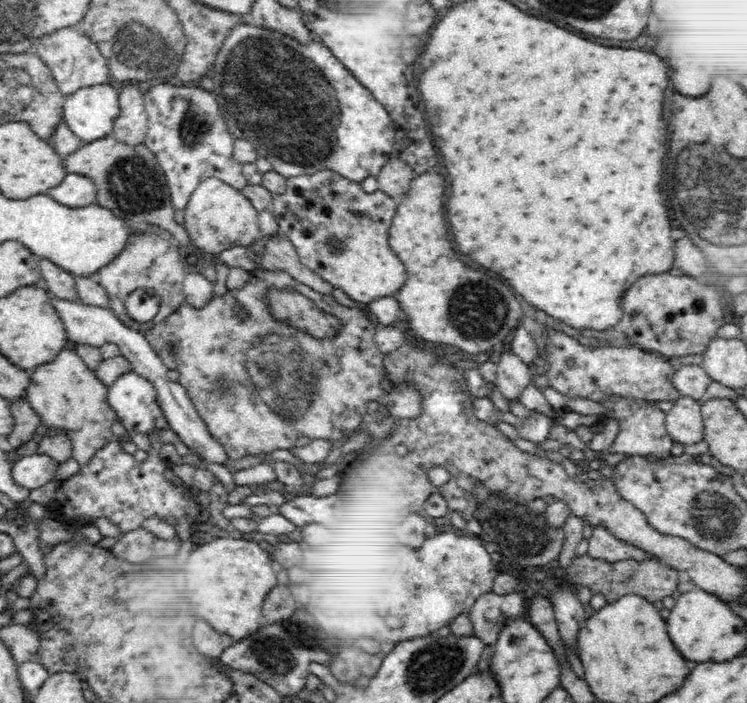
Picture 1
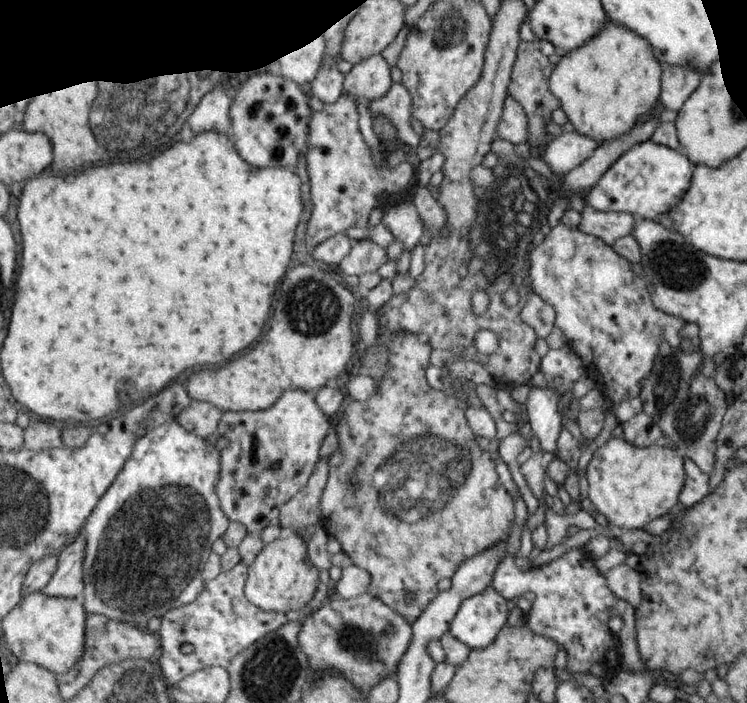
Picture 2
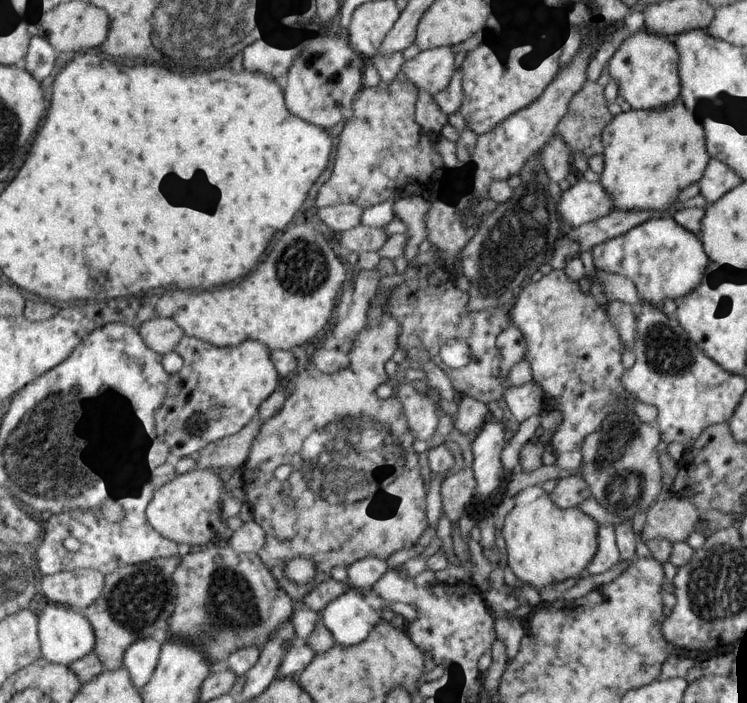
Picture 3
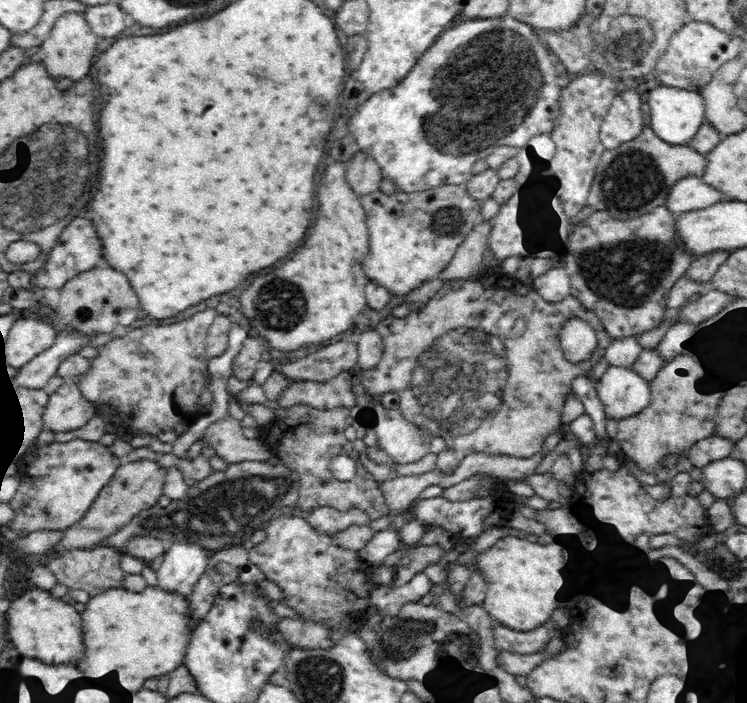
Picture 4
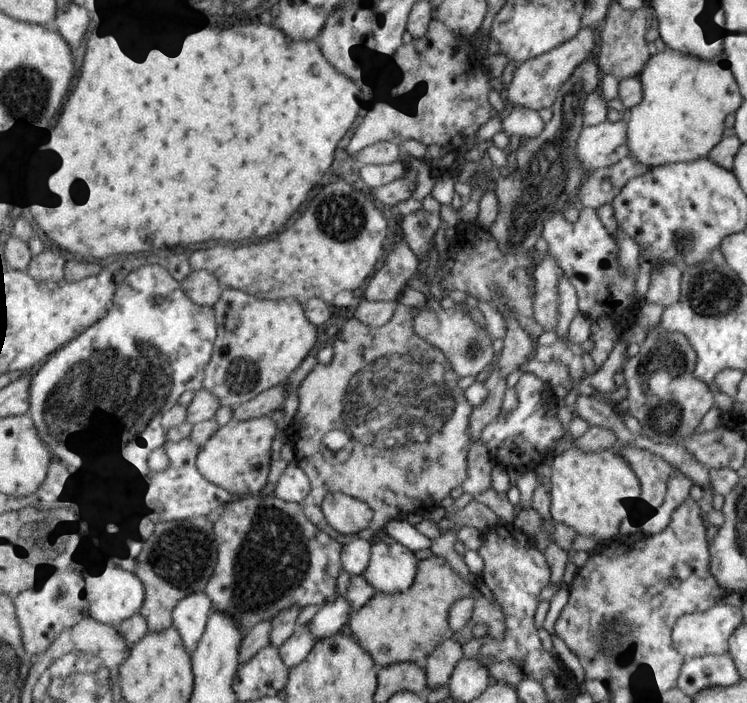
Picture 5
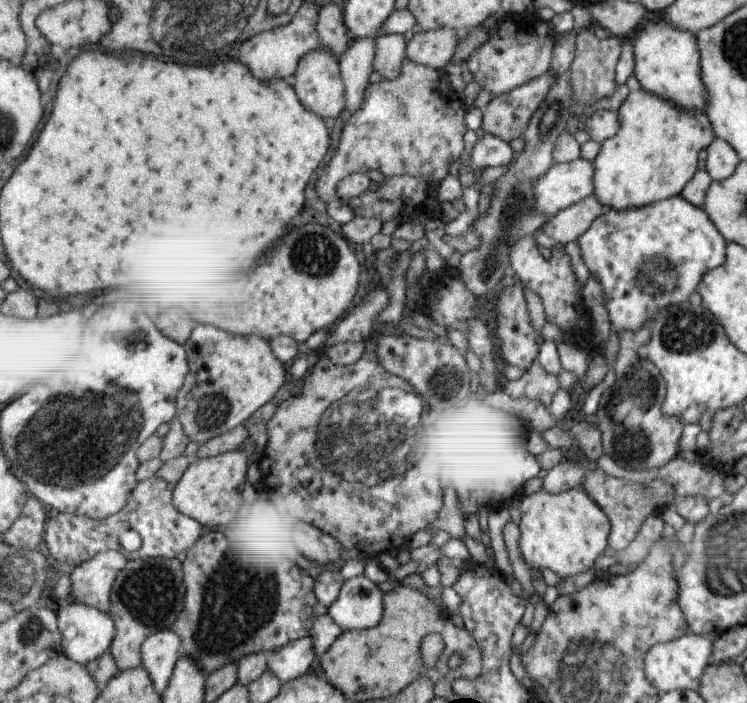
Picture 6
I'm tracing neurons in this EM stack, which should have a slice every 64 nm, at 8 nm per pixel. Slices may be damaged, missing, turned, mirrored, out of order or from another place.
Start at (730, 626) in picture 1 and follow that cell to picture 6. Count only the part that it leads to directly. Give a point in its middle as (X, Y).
(667, 60)

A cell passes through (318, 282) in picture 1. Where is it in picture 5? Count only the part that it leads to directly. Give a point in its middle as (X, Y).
(269, 402)

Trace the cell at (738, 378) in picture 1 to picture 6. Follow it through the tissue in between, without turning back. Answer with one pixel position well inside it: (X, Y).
(369, 5)

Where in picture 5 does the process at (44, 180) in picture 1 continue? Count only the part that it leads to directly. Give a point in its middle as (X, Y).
(160, 676)

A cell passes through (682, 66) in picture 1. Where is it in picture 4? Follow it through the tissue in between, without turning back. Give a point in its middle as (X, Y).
(69, 54)

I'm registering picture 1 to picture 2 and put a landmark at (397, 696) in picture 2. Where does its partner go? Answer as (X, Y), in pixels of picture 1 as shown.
(76, 300)

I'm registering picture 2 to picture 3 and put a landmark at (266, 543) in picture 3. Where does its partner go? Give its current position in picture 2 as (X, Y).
(368, 583)

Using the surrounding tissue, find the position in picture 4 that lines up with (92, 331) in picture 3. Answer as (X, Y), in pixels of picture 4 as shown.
(366, 105)

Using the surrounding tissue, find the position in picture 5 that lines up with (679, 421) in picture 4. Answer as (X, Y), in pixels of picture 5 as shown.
(420, 623)

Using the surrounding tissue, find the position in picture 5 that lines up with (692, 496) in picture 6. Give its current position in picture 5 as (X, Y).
(719, 462)

